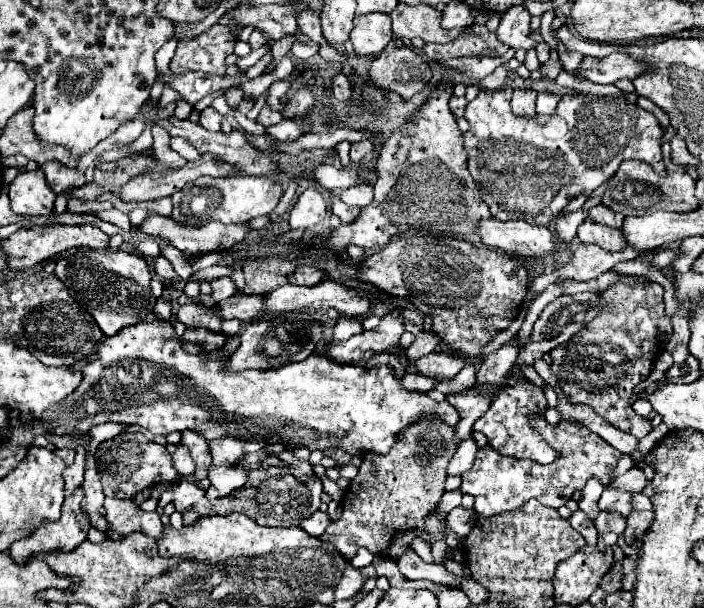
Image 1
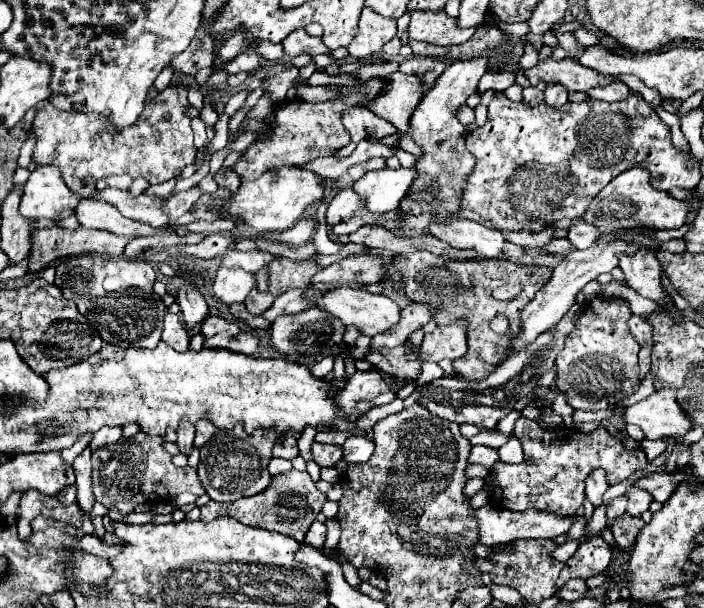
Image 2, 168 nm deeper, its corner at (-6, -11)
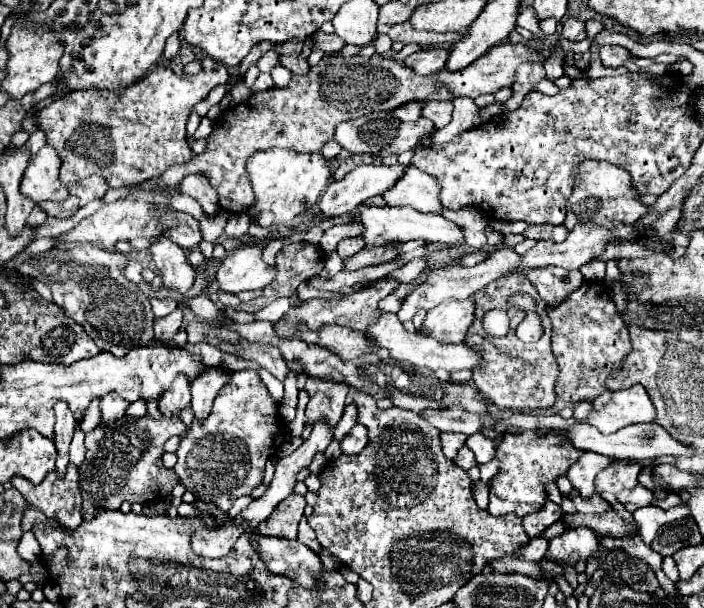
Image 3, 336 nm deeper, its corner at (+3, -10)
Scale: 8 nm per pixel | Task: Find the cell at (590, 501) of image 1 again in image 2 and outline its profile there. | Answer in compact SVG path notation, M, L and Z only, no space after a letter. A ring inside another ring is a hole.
M594 469L588 479L586 479L586 497L590 499L590 503L594 507L602 505L602 495L608 489L608 481L606 481L606 471L604 469Z

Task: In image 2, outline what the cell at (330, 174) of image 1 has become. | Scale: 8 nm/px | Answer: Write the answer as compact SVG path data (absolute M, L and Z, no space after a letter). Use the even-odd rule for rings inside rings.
M380 169L366 173L360 181L354 183L354 187L360 195L364 195L368 211L386 213L398 209L398 205L406 199L414 179L414 169Z

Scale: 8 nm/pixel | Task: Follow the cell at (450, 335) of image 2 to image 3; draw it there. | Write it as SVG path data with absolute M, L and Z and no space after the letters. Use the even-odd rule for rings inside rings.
M447 300L427 312L425 322L417 332L443 344L459 344L473 322L473 312L475 302L471 300Z

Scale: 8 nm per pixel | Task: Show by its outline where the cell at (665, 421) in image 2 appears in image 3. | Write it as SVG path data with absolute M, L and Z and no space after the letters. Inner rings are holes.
M635 384L625 390L617 390L609 404L599 412L589 414L589 424L603 434L613 434L631 424L643 424L655 420L655 406L643 386Z

